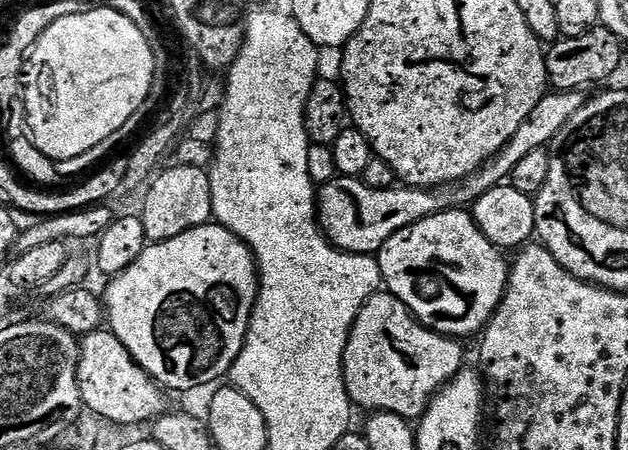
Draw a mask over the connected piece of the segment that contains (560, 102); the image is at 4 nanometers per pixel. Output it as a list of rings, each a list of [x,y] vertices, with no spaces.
[[[563,91],[560,93],[546,93],[531,109],[531,117],[515,129],[515,137],[511,137],[509,144],[499,153],[495,153],[473,175],[450,183],[443,187],[426,189],[423,187],[407,187],[398,185],[387,189],[371,189],[360,177],[343,175],[332,179],[329,183],[320,184],[317,193],[317,218],[326,239],[341,251],[356,255],[376,256],[381,246],[399,229],[412,227],[421,219],[437,215],[440,211],[450,209],[465,209],[476,203],[483,193],[502,186],[512,176],[515,165],[523,161],[523,157],[540,147],[548,148],[553,138],[571,121],[571,117],[586,101],[581,91]]]

